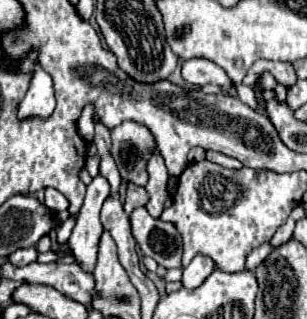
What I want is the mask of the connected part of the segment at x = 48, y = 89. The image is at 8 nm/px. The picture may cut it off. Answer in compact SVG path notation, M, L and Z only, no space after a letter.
M31 52L17 68L23 72L31 72L33 80L29 86L29 94L25 94L21 106L19 106L19 118L29 116L43 116L47 118L55 108L55 96L53 96L53 80L39 68L35 62L37 52Z

